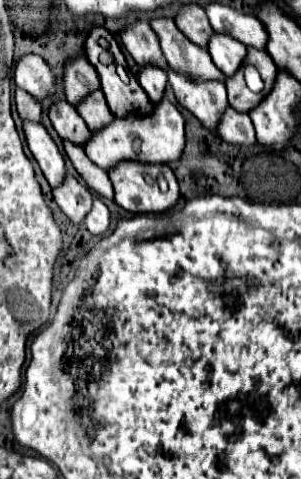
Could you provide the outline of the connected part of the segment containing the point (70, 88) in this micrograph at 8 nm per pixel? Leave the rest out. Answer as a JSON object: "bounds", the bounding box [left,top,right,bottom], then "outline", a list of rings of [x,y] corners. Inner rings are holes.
{"bounds":[63,57,101,107],"outline":[[[77,57],[77,59],[71,59],[65,67],[63,87],[65,87],[67,101],[73,107],[77,107],[91,91],[101,89],[101,81],[95,67],[85,57]]]}

